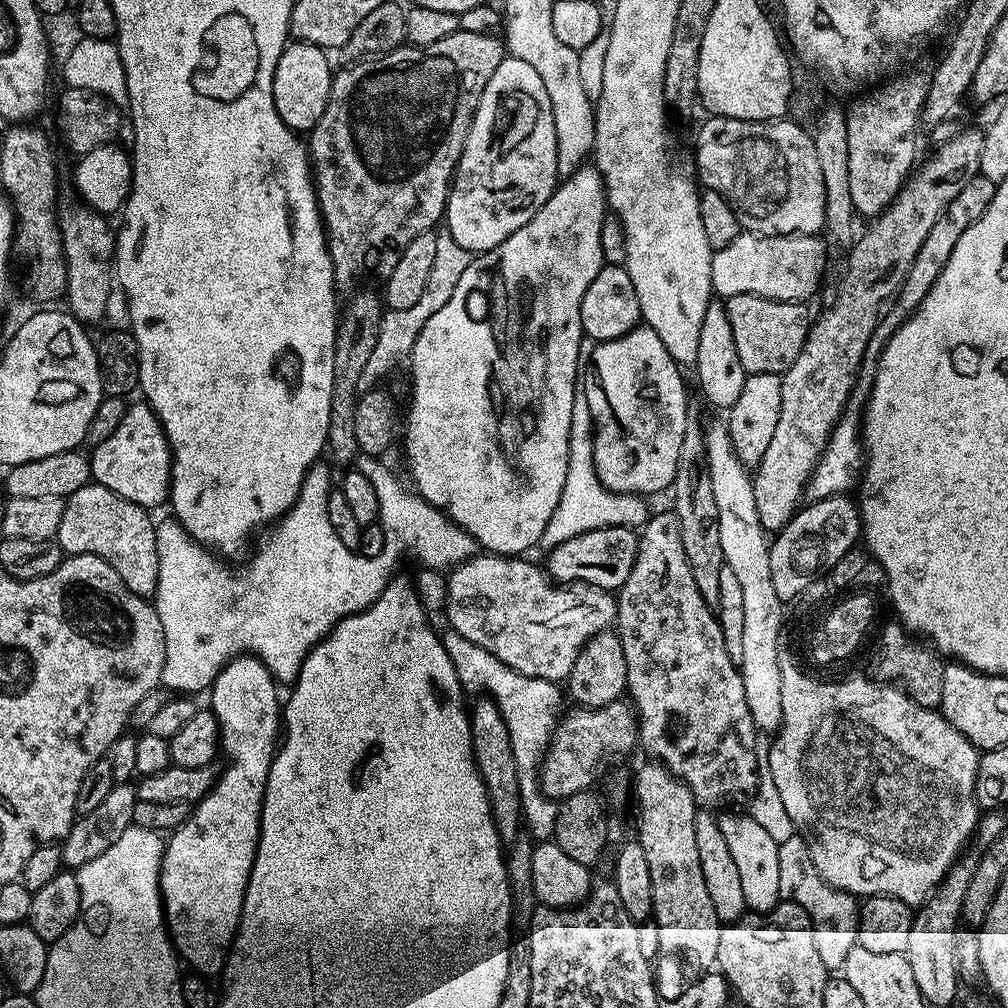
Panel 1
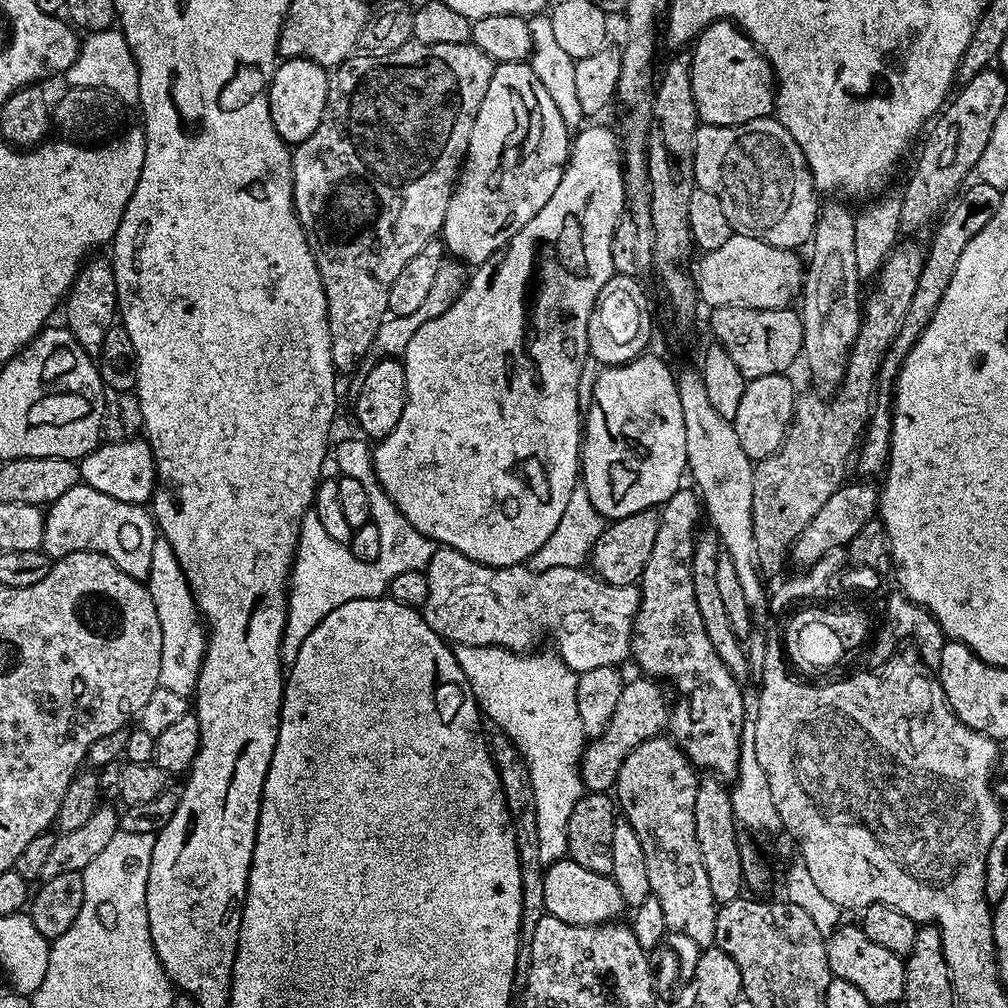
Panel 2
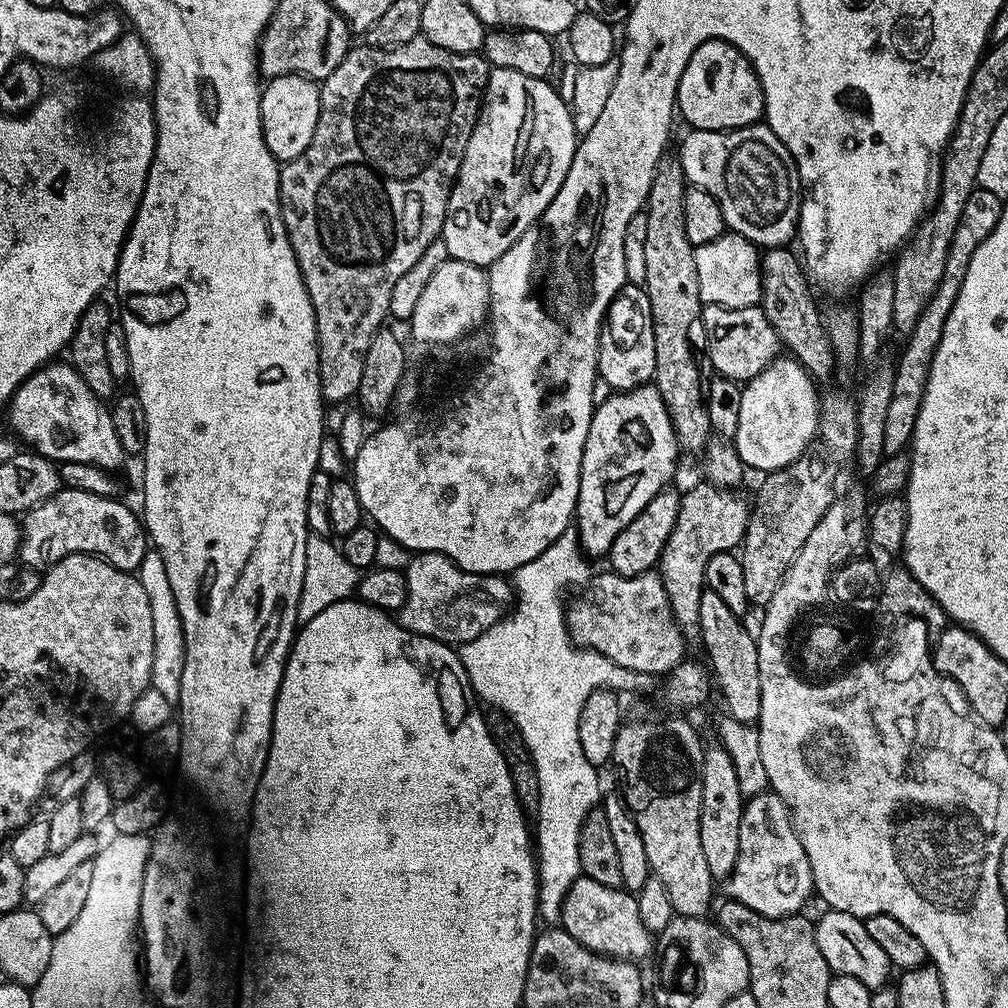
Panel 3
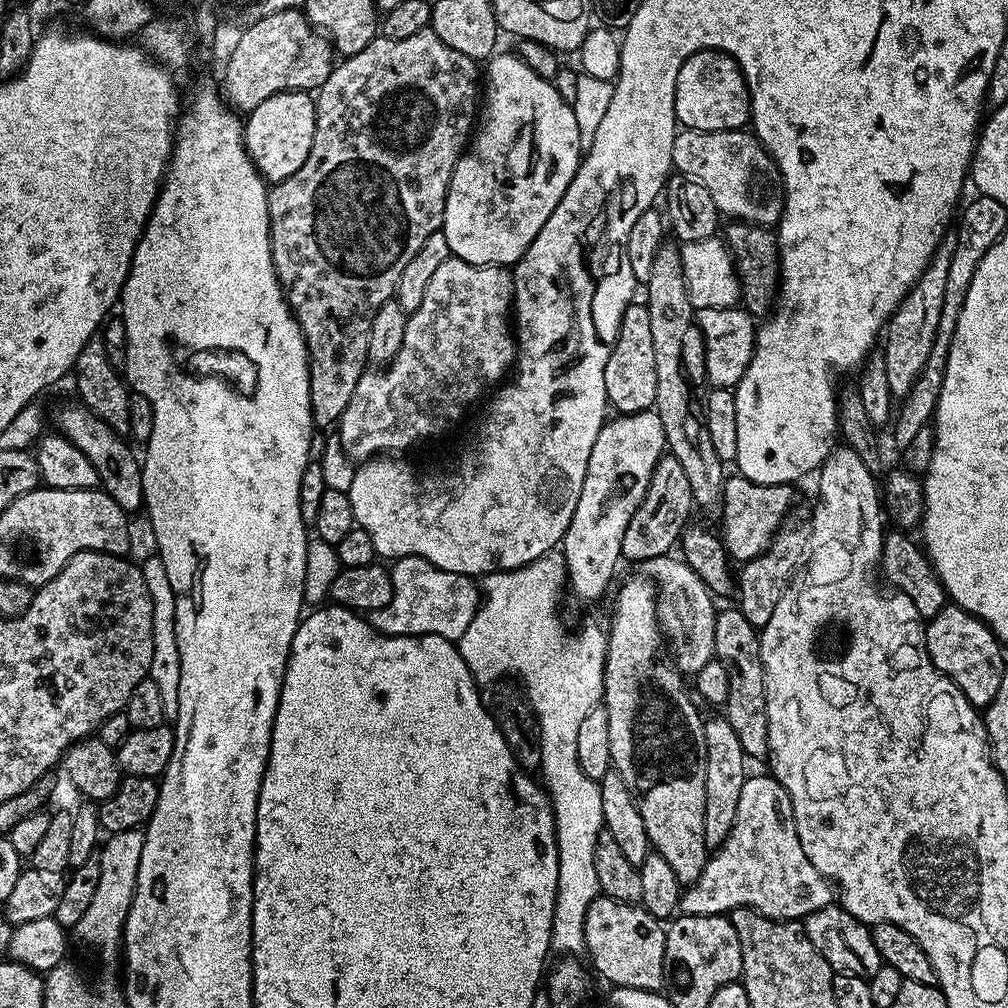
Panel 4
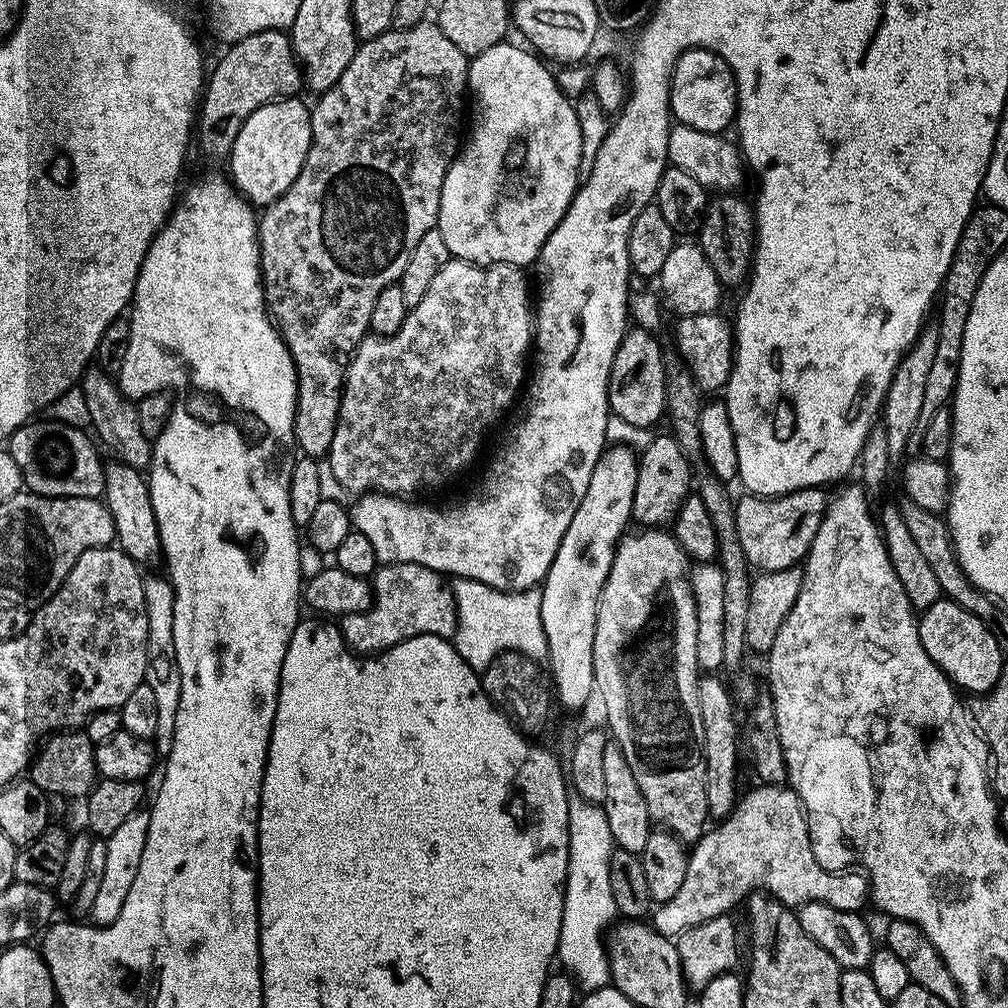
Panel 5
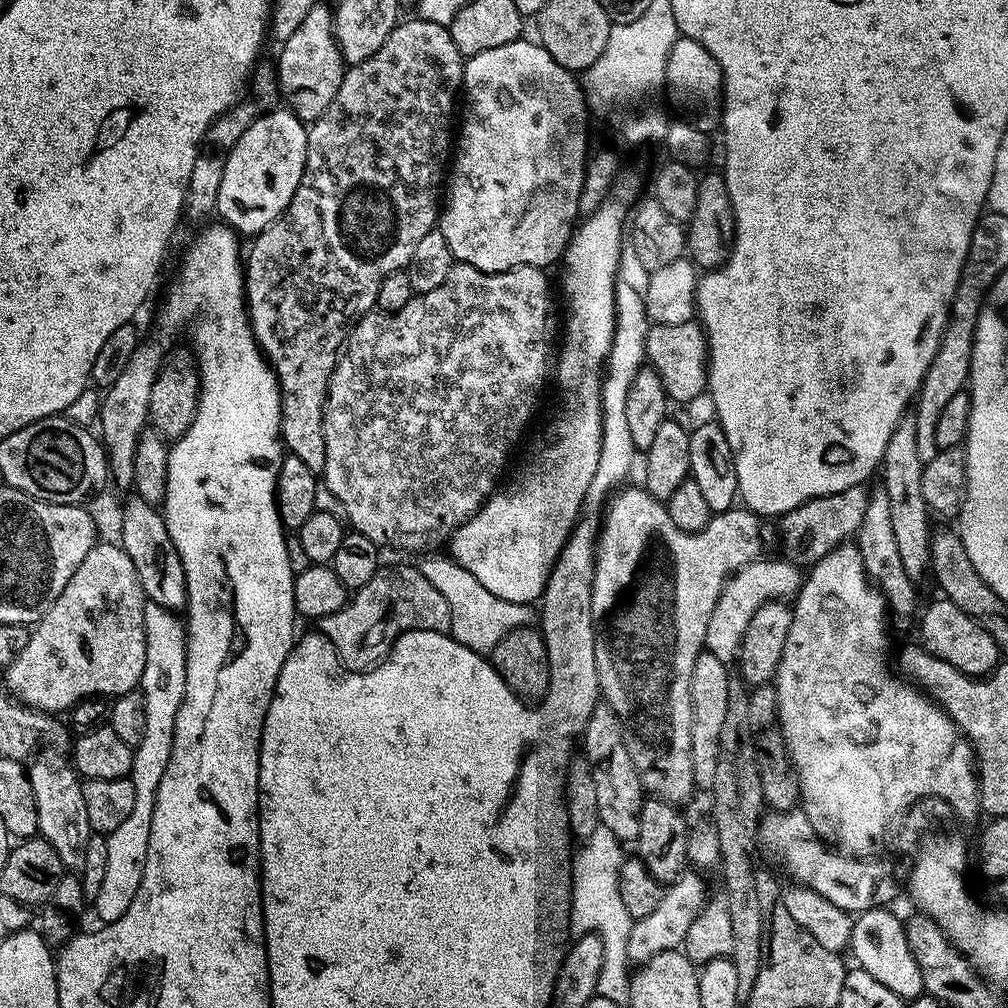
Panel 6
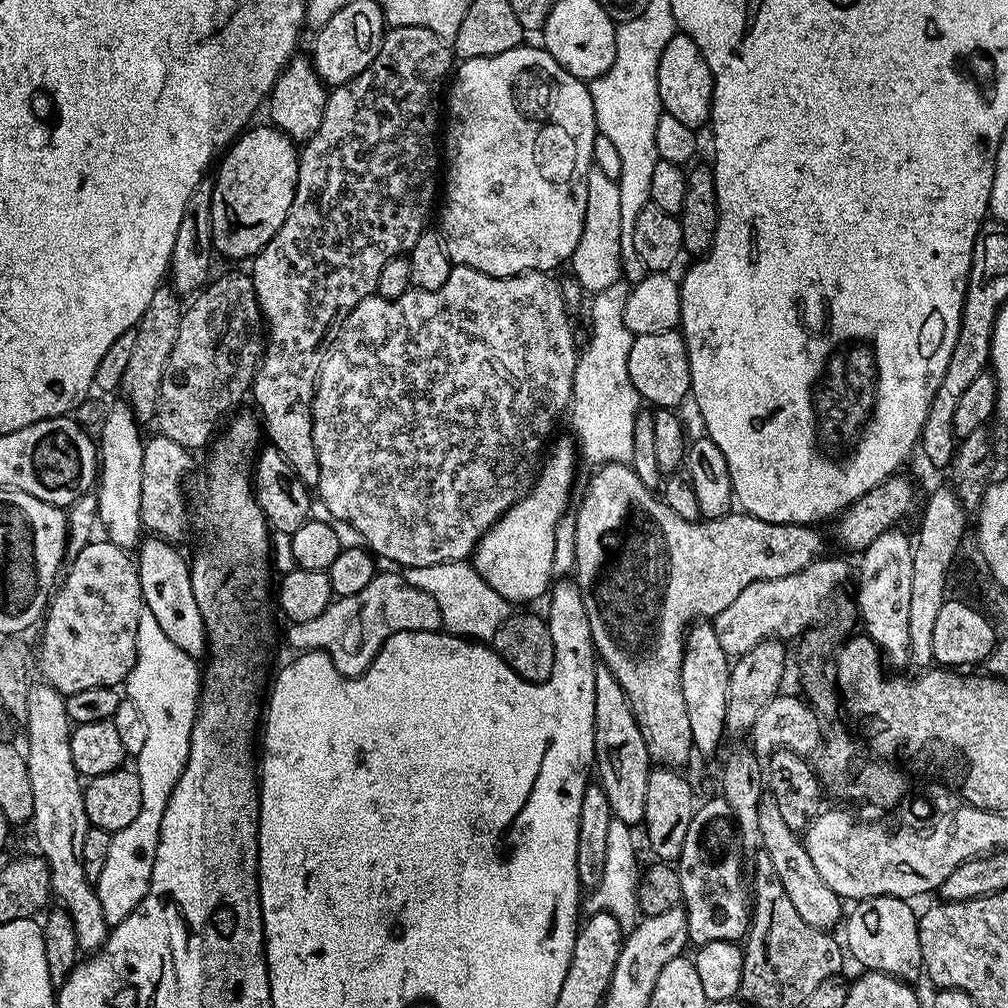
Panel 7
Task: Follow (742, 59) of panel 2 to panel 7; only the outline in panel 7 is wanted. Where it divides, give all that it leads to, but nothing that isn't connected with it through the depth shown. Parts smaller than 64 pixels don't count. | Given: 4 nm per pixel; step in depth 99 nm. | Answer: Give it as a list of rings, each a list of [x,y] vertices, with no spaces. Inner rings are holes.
[[[677,31],[670,42],[666,42],[666,50],[662,50],[662,58],[658,62],[658,94],[660,106],[682,126],[693,130],[709,123],[712,114],[712,75],[706,58],[702,58],[702,50],[685,32]]]

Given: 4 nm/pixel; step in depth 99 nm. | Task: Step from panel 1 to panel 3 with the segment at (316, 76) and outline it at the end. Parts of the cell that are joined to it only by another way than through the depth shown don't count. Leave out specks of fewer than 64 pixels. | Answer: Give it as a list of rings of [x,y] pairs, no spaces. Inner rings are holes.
[[[273,76],[263,85],[260,94],[262,134],[270,154],[274,154],[277,162],[298,158],[298,154],[310,146],[310,138],[314,138],[314,126],[318,126],[319,113],[320,84],[309,76]]]

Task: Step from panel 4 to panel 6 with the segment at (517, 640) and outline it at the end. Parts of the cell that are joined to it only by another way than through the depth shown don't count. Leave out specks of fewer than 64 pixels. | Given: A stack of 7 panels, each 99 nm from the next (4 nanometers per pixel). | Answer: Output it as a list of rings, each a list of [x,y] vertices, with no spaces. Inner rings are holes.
[[[426,558],[418,564],[420,573],[429,579],[432,586],[437,587],[442,593],[446,604],[450,607],[450,618],[452,619],[452,631],[450,635],[462,646],[481,654],[491,653],[494,646],[515,628],[527,628],[533,623],[533,609],[527,604],[518,602],[506,602],[506,598],[498,598],[470,574],[462,565],[455,560],[445,558]],[[603,826],[596,828],[581,844],[584,845],[580,853],[578,848],[572,860],[572,913],[568,923],[576,936],[595,934],[602,938],[602,970],[598,970],[596,995],[624,1006],[628,1003],[624,997],[624,983],[630,979],[628,943],[633,922],[620,893],[620,867],[626,859],[625,845]]]

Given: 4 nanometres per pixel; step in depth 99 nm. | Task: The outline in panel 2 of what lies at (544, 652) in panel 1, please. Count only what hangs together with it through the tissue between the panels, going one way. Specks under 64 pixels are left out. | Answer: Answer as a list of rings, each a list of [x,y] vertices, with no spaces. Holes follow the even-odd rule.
[[[438,550],[432,555],[426,569],[430,594],[426,594],[426,602],[422,609],[422,615],[430,630],[434,630],[439,636],[451,638],[456,644],[469,643],[478,646],[491,644],[513,650],[528,650],[533,647],[532,632],[538,631],[540,624],[552,624],[552,640],[556,643],[554,651],[562,658],[562,662],[566,662],[566,666],[570,666],[572,672],[579,674],[586,670],[596,670],[598,666],[620,666],[623,665],[624,659],[626,661],[629,659],[632,647],[632,623],[640,609],[640,589],[636,584],[619,588],[601,580],[595,574],[580,570],[569,575],[572,577],[562,581],[560,588],[554,589],[549,596],[536,597],[524,592],[527,584],[535,582],[534,573],[512,570],[507,574],[497,575],[495,571],[488,570],[483,573],[484,588],[476,589],[472,584],[464,588],[464,572],[480,572],[481,568],[482,565],[466,558],[461,552]]]

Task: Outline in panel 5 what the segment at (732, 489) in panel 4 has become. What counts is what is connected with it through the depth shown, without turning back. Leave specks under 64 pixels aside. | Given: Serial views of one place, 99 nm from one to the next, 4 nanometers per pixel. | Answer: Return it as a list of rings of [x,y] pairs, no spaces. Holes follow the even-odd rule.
[[[823,487],[803,488],[784,496],[744,494],[741,500],[739,497],[734,504],[738,530],[736,540],[742,546],[749,565],[760,572],[797,567],[807,557],[814,534],[818,534],[829,499],[829,493]]]

